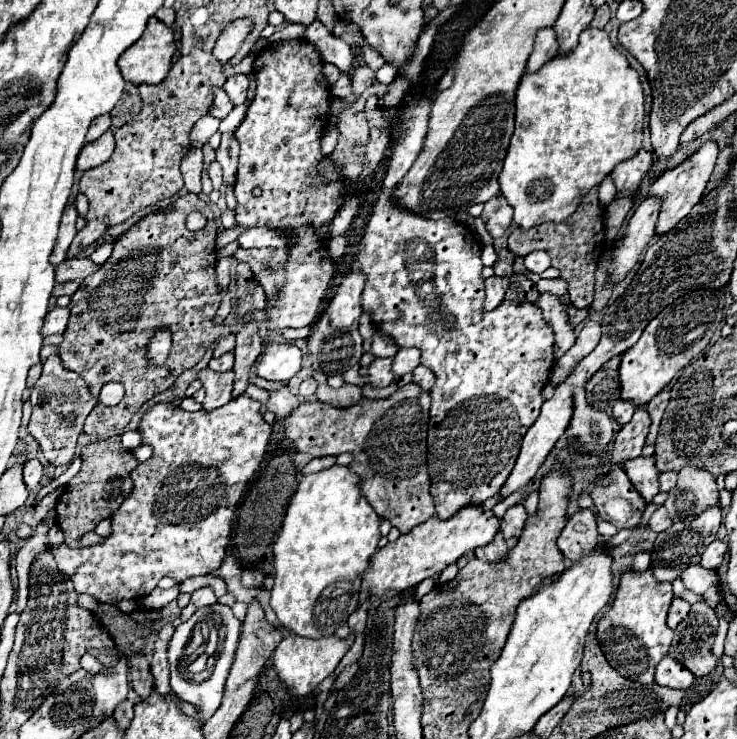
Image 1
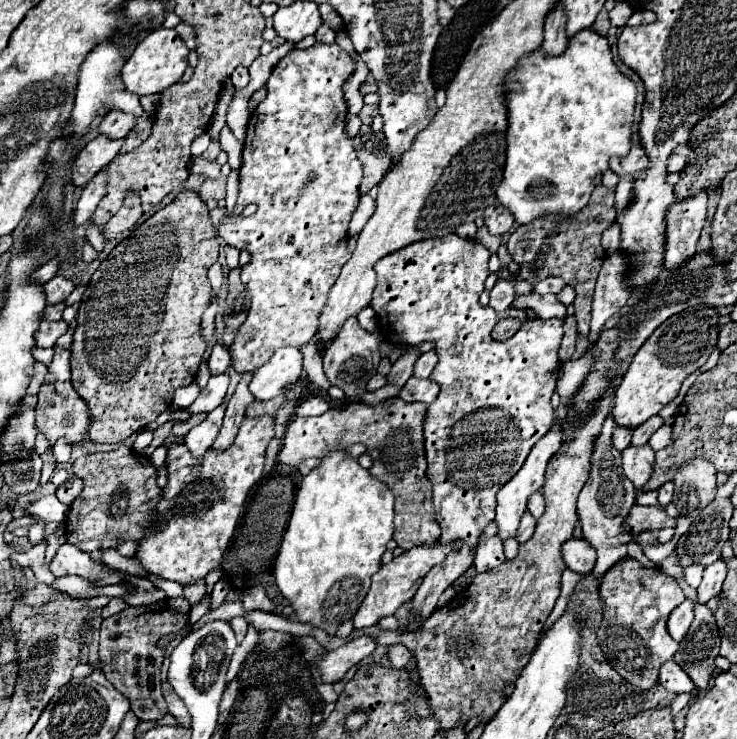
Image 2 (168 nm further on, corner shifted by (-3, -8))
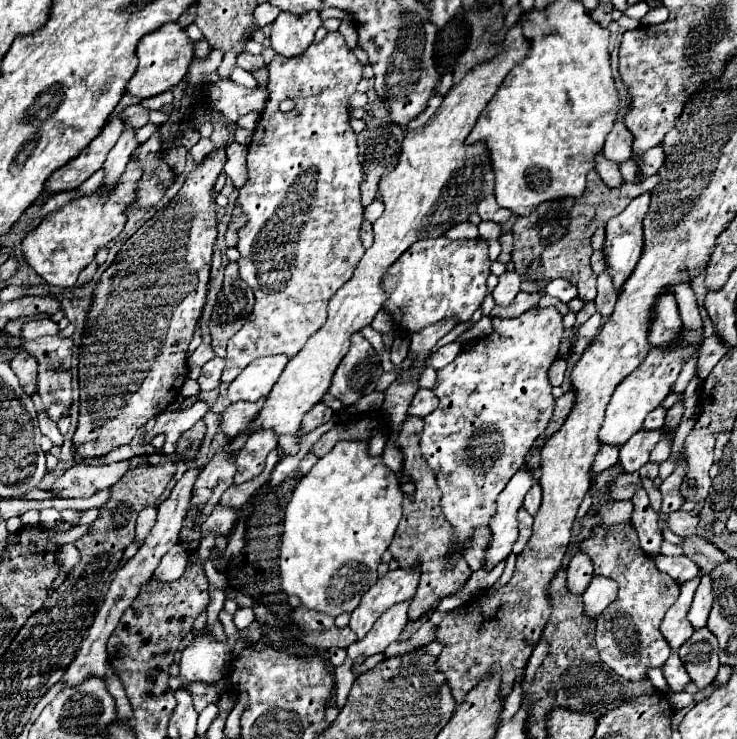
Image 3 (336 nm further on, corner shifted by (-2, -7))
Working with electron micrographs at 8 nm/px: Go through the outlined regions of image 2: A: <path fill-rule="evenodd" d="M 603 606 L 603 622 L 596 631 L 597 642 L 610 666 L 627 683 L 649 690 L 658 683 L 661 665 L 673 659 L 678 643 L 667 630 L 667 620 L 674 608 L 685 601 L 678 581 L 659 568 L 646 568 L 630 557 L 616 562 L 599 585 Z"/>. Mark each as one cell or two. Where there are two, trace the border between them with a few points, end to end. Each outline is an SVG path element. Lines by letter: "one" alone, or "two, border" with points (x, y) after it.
A: one

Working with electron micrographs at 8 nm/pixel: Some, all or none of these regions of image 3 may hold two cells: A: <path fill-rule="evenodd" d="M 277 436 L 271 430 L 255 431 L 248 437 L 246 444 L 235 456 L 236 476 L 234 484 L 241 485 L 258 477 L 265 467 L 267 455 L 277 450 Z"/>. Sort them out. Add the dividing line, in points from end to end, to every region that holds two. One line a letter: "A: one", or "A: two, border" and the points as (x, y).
A: one

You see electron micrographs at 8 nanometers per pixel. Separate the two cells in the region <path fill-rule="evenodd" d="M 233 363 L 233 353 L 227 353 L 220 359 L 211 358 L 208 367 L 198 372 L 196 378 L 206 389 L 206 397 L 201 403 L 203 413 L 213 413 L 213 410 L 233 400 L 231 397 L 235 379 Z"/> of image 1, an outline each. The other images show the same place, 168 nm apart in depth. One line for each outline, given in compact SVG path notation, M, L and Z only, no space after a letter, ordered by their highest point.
M227 353L224 354L220 359L214 357L211 358L207 368L210 368L212 371L216 372L227 372L229 370L233 370L233 363L233 353Z
M206 367L198 372L196 378L206 389L206 397L201 403L203 413L213 413L213 410L233 400L231 397L235 379L233 370L216 372Z

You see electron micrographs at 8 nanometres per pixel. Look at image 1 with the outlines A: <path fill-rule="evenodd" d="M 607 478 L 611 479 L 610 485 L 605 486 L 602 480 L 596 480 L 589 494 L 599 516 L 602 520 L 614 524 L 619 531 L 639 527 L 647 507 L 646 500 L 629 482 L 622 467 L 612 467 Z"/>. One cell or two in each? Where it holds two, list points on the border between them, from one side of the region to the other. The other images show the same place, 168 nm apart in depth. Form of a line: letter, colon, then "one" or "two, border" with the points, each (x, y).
A: one

